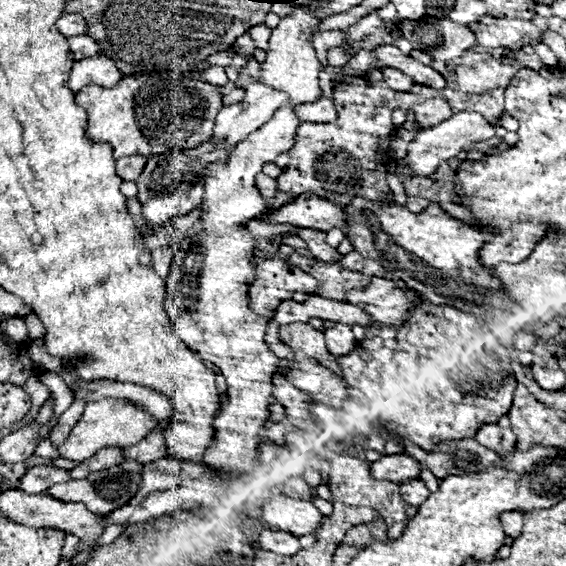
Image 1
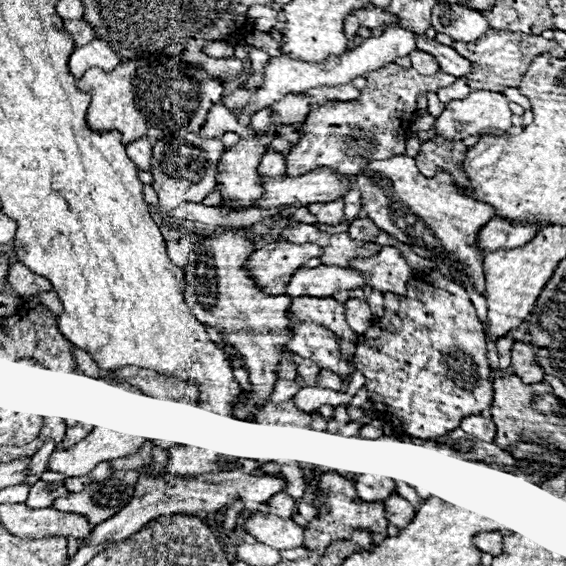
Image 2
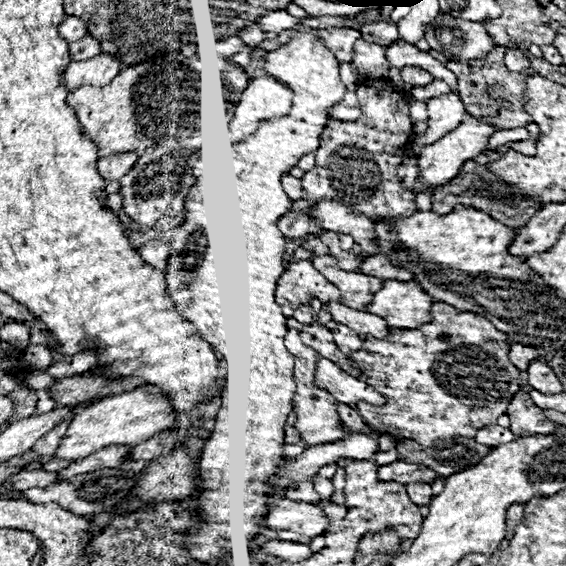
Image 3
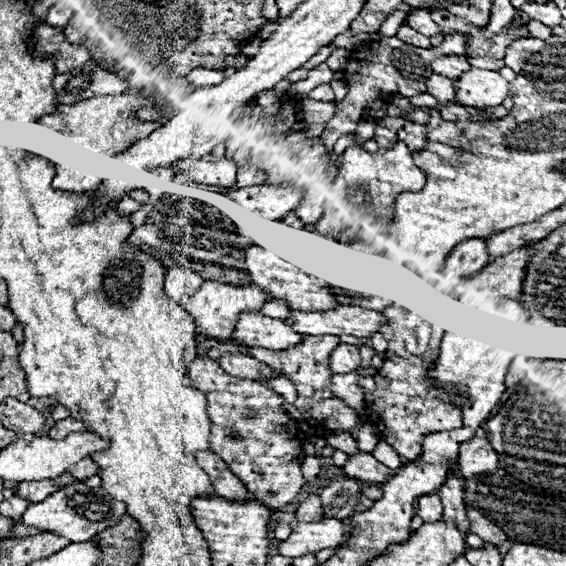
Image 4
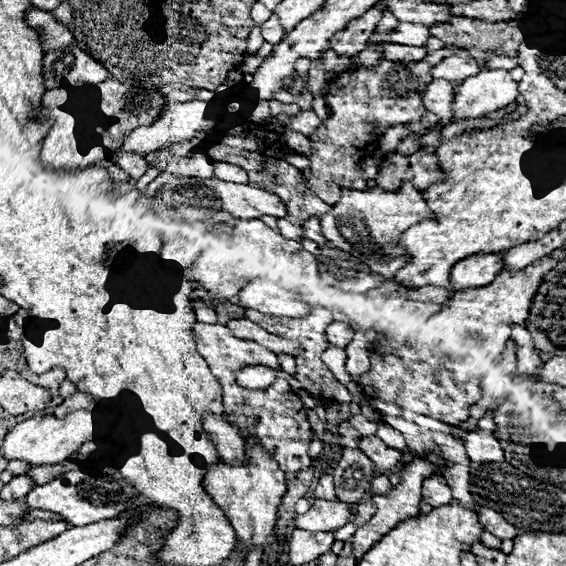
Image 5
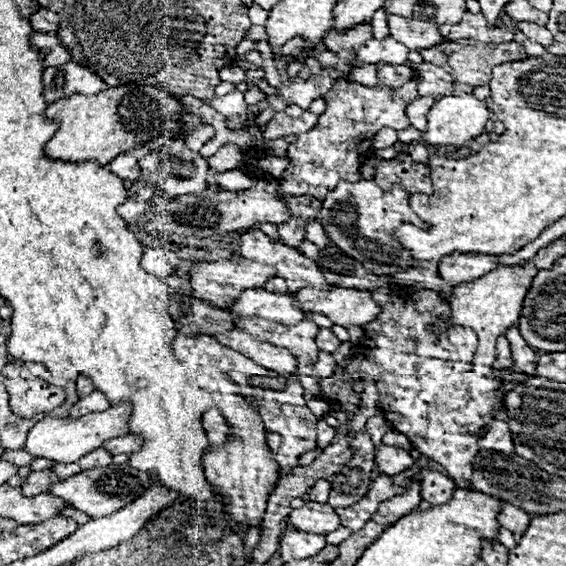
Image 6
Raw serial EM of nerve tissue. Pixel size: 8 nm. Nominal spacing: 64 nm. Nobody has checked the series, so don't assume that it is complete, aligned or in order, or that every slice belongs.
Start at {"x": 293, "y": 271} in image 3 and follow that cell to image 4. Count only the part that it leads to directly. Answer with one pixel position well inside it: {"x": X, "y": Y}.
{"x": 217, "y": 310}

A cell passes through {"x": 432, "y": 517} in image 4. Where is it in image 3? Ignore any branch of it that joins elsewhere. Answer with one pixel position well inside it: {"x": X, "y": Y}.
{"x": 422, "y": 494}

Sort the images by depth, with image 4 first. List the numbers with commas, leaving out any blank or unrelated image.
4, 5, 6, 2, 1, 3

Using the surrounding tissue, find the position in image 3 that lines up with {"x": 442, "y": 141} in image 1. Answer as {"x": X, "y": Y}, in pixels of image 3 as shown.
{"x": 461, "y": 139}

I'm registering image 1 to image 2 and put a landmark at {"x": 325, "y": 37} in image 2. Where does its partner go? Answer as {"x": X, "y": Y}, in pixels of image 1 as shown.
{"x": 301, "y": 60}

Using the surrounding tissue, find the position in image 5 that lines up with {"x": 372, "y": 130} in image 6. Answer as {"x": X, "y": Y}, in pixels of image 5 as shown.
{"x": 382, "y": 126}

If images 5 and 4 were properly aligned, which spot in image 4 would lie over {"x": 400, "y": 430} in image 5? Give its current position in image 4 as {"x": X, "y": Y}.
{"x": 397, "y": 448}

